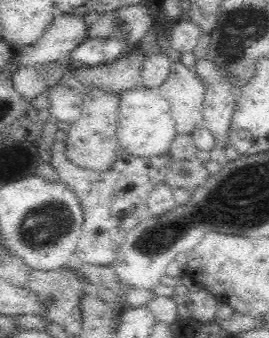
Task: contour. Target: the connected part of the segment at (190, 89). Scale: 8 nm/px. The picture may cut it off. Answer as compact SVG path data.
M172 61L168 79L156 90L170 105L177 134L191 134L202 125L205 86L193 68Z

